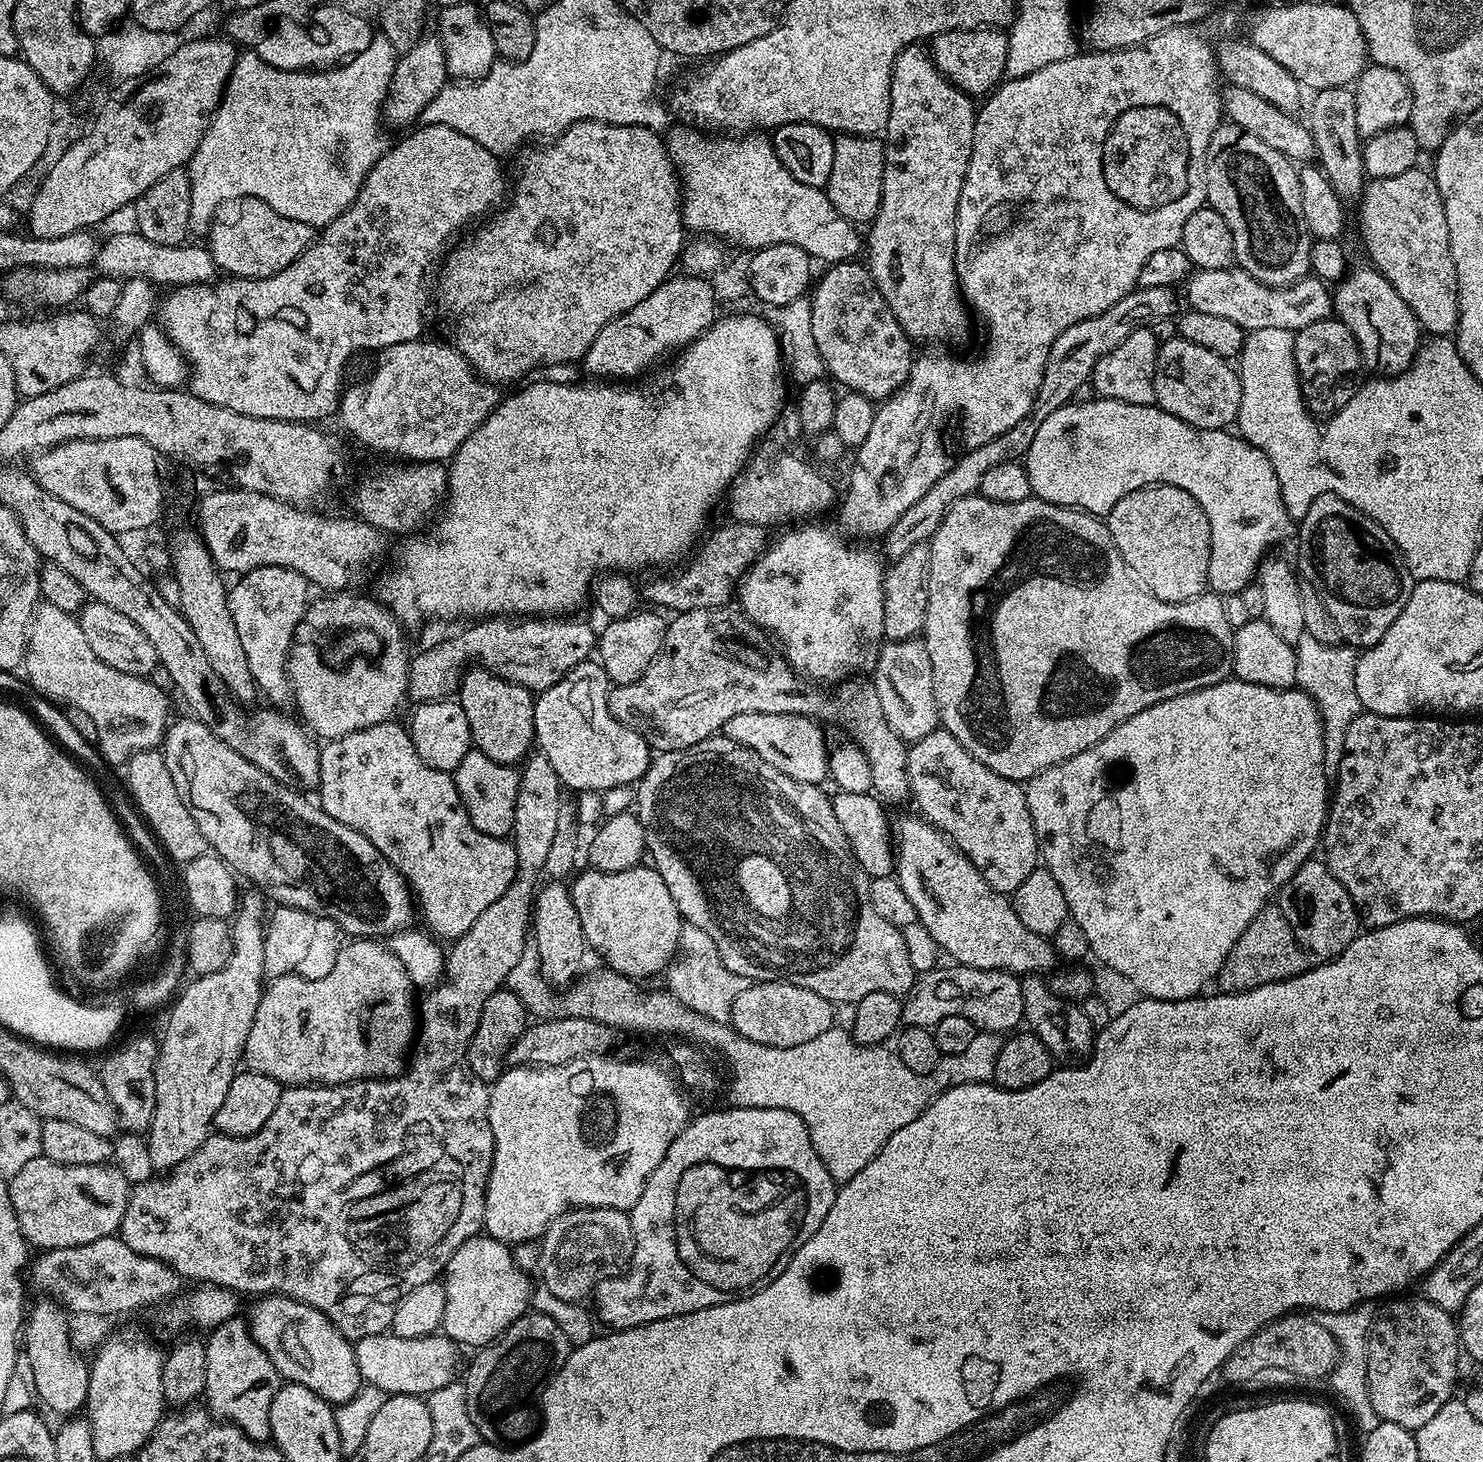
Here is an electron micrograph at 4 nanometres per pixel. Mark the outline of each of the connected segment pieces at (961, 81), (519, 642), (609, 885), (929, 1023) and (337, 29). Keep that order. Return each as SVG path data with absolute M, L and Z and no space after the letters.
M991 26L955 28L931 37L930 51L938 70L955 88L961 88L967 96L984 98L1005 79L1008 32Z
M480 618L457 636L448 636L441 644L411 657L408 669L407 699L413 705L449 699L459 689L471 664L511 684L527 688L533 694L545 692L561 680L578 662L589 659L598 644L598 636L580 618Z
M637 866L630 870L622 870L621 872L597 872L595 870L587 870L580 877L577 875L571 881L570 891L572 901L574 902L574 910L578 910L578 922L582 922L582 934L584 935L584 943L589 949L592 948L605 960L607 967L611 971L622 974L637 982L643 981L643 976L656 976L665 971L668 965L676 959L676 953L680 946L680 929L682 927L682 917L678 906L674 906L674 898L670 898L670 890L666 890L666 882L662 882L662 874L658 874L656 869L651 866Z
M953 963L952 968L936 968L933 972L919 973L918 979L912 984L912 989L903 997L904 1006L903 1023L909 1028L935 1028L942 1018L957 1016L967 1018L974 1022L974 1026L981 1032L994 1032L1008 1034L1021 1027L1024 1019L1024 1007L1022 1006L1021 977L1014 972L1002 970L978 970L965 964Z
M332 2L311 13L312 20L308 28L298 28L297 21L283 20L273 25L263 39L254 46L254 51L267 65L276 69L291 70L327 70L335 67L366 50L376 35L373 23L365 16L356 15L349 8Z

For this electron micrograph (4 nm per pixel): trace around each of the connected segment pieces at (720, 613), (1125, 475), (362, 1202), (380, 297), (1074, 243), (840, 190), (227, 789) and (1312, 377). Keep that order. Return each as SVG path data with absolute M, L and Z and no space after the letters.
M732 606L722 608L695 608L689 612L678 612L667 621L662 646L654 662L638 678L629 684L609 687L608 705L610 714L625 724L631 732L648 741L657 753L686 750L706 738L717 735L730 718L738 714L786 714L787 716L810 716L821 721L833 720L849 732L851 739L866 754L870 762L872 792L885 805L900 804L911 797L908 777L909 745L886 722L882 714L882 702L871 679L848 678L837 683L832 693L823 692L823 687L813 686L807 679L793 672L787 660L778 651L777 645L748 619L743 612Z
M1091 399L1081 404L1071 402L1061 406L1046 418L1042 426L1038 426L1038 434L1034 434L1034 442L1030 442L1028 455L1022 460L1030 478L1032 496L1104 518L1131 491L1156 484L1181 487L1197 499L1209 519L1212 553L1208 588L1217 594L1239 594L1253 583L1260 565L1269 555L1268 547L1290 524L1288 511L1282 502L1282 490L1278 486L1278 474L1274 474L1270 458L1235 431L1195 428L1182 422L1182 418L1163 412L1156 404L1134 406L1117 400Z
M542 754L529 755L523 761L520 772L518 798L514 806L514 822L510 833L512 845L516 848L516 877L514 882L510 882L510 886L506 886L506 894L502 894L498 902L486 906L486 910L482 910L482 914L474 918L474 926L470 926L470 930L459 936L447 949L444 974L440 983L425 991L424 1001L421 1004L419 1001L418 1035L415 1037L414 1047L404 1071L399 1076L389 1076L382 1080L288 1086L281 1091L278 1106L274 1106L274 1114L270 1114L270 1118L266 1118L264 1125L254 1134L209 1135L208 1140L202 1142L202 1146L198 1146L194 1154L190 1154L190 1158L171 1169L163 1178L144 1180L137 1188L135 1185L129 1191L126 1214L122 1214L118 1235L126 1242L126 1246L130 1246L130 1250L170 1265L185 1281L196 1280L192 1282L227 1288L228 1291L237 1294L279 1294L306 1306L314 1306L314 1310L330 1318L332 1325L349 1342L355 1342L362 1338L385 1335L392 1327L393 1309L389 1306L397 1305L423 1283L435 1281L448 1267L450 1258L454 1258L454 1250L458 1250L458 1246L462 1246L462 1242L466 1242L470 1237L481 1235L484 1226L484 1195L488 1189L488 1175L494 1158L494 1134L490 1130L488 1117L490 1088L477 1078L474 1070L470 1070L468 1047L474 1038L474 1030L478 1030L478 1018L482 1018L482 1006L486 1006L486 998L490 998L490 994L501 991L507 985L510 970L514 970L518 958L522 958L525 944L529 943L532 905L542 880L546 858L550 854L550 846L554 842L554 834L558 834L558 814L562 807L560 792L562 793L562 785L558 774L554 774L554 766L550 766L550 762Z
M421 123L409 132L412 133L402 137L397 144L395 141L388 151L382 153L378 162L374 162L374 166L366 174L364 185L358 190L350 207L342 214L338 214L338 218L334 218L329 224L319 229L311 246L297 260L290 262L290 266L286 266L286 270L278 270L278 274L270 274L270 278L258 278L257 280L220 278L224 280L217 279L215 282L202 284L181 284L173 287L169 291L172 293L165 300L163 297L159 301L158 323L165 337L171 340L176 351L184 357L187 367L190 369L186 384L192 395L202 398L214 406L222 406L226 410L234 410L238 414L246 414L254 418L320 422L316 420L324 420L331 412L333 415L339 409L342 389L346 384L344 371L347 370L352 356L358 355L359 352L376 354L382 348L389 348L398 342L418 340L425 335L424 311L427 310L428 304L430 308L428 271L435 266L436 259L438 259L438 264L441 257L449 251L450 245L457 239L455 236L471 220L481 219L480 221L483 221L485 217L495 213L505 203L506 184L504 188L504 172L500 169L499 162L496 161L499 160L497 153L486 150L486 146L474 142L474 138L466 138L466 134L441 124Z
M1181 26L1162 30L1162 34L1154 34L1149 40L1135 44L1133 48L1115 48L1109 52L1081 51L1067 56L1062 62L1050 62L1050 66L1042 66L1042 70L1034 70L1034 74L1029 76L1005 79L979 105L974 126L974 146L958 198L956 281L960 283L960 295L965 304L970 306L975 315L977 312L984 319L988 341L984 344L984 353L973 360L947 356L944 352L928 352L917 360L913 359L904 387L899 388L876 408L870 435L854 452L856 461L853 462L852 473L848 476L848 493L845 496L843 493L838 504L839 527L845 537L883 537L894 526L894 522L898 522L898 518L902 518L902 514L906 514L906 510L910 510L910 506L914 506L914 502L918 502L918 498L922 498L922 494L926 494L926 490L930 490L930 486L934 486L934 482L942 478L942 474L952 469L952 465L965 449L986 446L986 442L998 438L998 434L1006 434L1010 426L1018 426L1018 422L1022 422L1022 418L1030 414L1031 406L1034 405L1035 396L1042 385L1047 355L1050 354L1054 340L1067 327L1102 314L1135 289L1138 274L1142 274L1142 265L1150 259L1150 254L1179 245L1186 218L1205 207L1204 163L1222 123L1222 73L1216 64L1213 45L1208 45L1196 30L1192 26Z
M837 135L834 139L834 166L826 189L834 210L851 224L871 225L878 214L884 189L884 145L876 136Z
M195 718L187 719L173 719L167 725L162 741L166 770L170 770L170 778L174 778L174 786L178 786L178 798L182 798L182 802L186 802L186 810L190 810L194 822L198 822L198 830L202 830L202 838L206 838L209 849L219 856L232 869L233 873L239 874L241 877L244 875L250 883L257 884L261 888L259 891L269 901L271 901L270 899L273 900L273 905L306 910L310 914L330 918L341 933L348 935L349 932L349 937L352 938L387 938L393 932L402 932L413 927L414 897L412 890L405 882L403 874L377 850L374 844L370 842L370 838L366 838L362 834L358 834L358 830L350 830L350 826L342 826L342 822L330 818L330 814L326 814L319 803L312 801L311 804L304 797L307 795L301 794L297 789L287 788L284 784L279 784L274 778L270 778L270 774L266 774L261 768L254 766L246 758L242 758L242 754L238 754L238 750L226 746L226 742L222 738L218 738L218 734L210 731L202 721Z
M1339 318L1310 322L1310 326L1295 333L1294 366L1298 370L1298 382L1300 393L1304 395L1304 404L1317 418L1338 414L1342 406L1346 406L1346 402L1354 398L1356 389L1362 383L1360 372L1365 371L1358 342Z

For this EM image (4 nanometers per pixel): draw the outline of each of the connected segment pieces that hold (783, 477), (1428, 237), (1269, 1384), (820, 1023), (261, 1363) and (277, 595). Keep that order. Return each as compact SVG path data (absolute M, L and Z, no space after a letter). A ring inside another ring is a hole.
M761 443L759 447L749 456L740 475L732 481L732 487L726 493L726 504L728 500L728 512L737 524L757 524L766 530L771 529L771 524L787 525L789 522L804 522L809 518L820 518L828 507L835 505L838 500L836 488L816 468L811 468L806 461L779 448L776 444Z
M1417 166L1395 178L1378 178L1365 183L1358 201L1360 236L1364 239L1364 248L1369 256L1367 259L1372 267L1382 273L1394 290L1398 290L1402 302L1414 310L1414 318L1418 318L1421 329L1432 336L1451 337L1460 317L1458 274L1450 250L1450 230L1446 226L1446 210L1438 182L1431 171L1423 172L1422 168Z
M1289 1314L1261 1332L1251 1336L1234 1355L1224 1363L1222 1377L1238 1390L1254 1388L1284 1388L1287 1384L1308 1384L1311 1380L1331 1377L1340 1363L1340 1347L1320 1324L1319 1319L1308 1314ZM1309 1316L1309 1317L1308 1317ZM1312 1318L1312 1320L1311 1320Z
M761 980L749 983L748 988L742 990L738 998L734 998L730 1025L734 1031L742 1034L742 1038L750 1038L750 1042L762 1042L762 1046L802 1046L802 1042L810 1042L810 1038L818 1038L818 1034L826 1034L826 1030L834 1027L832 1011L832 1001L822 998L822 994L814 994L814 990L806 990L781 980Z
M233 1318L224 1321L207 1333L204 1345L206 1386L203 1399L208 1411L217 1420L237 1428L253 1442L268 1442L272 1439L270 1402L274 1402L274 1394L278 1394L282 1377L270 1362L266 1350L262 1350L262 1346L258 1346L252 1337L251 1327L239 1320Z
M262 566L243 573L236 585L231 585L228 593L230 614L234 614L234 626L238 630L238 639L242 641L242 650L246 653L246 662L254 678L257 689L268 695L267 703L272 706L284 706L289 703L290 681L288 679L288 651L292 648L292 637L296 634L298 622L304 617L304 611L310 603L310 585L302 574L282 566Z

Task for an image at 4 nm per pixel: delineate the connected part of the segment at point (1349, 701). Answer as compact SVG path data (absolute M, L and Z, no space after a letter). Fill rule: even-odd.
M1307 634L1294 647L1297 656L1296 684L1300 691L1315 702L1320 712L1324 731L1324 773L1330 782L1334 782L1338 778L1338 766L1346 746L1346 730L1350 730L1350 722L1354 722L1354 718L1358 718L1362 711L1358 690L1354 686L1358 652L1343 643L1317 642Z

